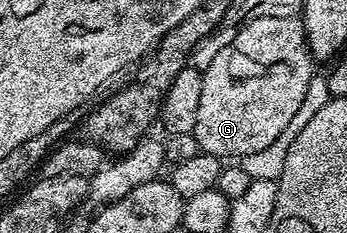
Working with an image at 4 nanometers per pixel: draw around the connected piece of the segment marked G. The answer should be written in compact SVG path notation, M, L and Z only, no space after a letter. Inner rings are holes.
M261 17L257 21L249 21L247 26L239 30L237 37L233 37L233 41L229 41L229 45L225 45L217 57L213 57L213 65L203 72L201 105L197 108L197 125L193 132L200 152L231 161L257 153L257 149L265 149L265 145L277 141L285 125L289 125L301 106L305 89L309 89L309 81L317 71L314 65L312 53L307 48L302 18Z

